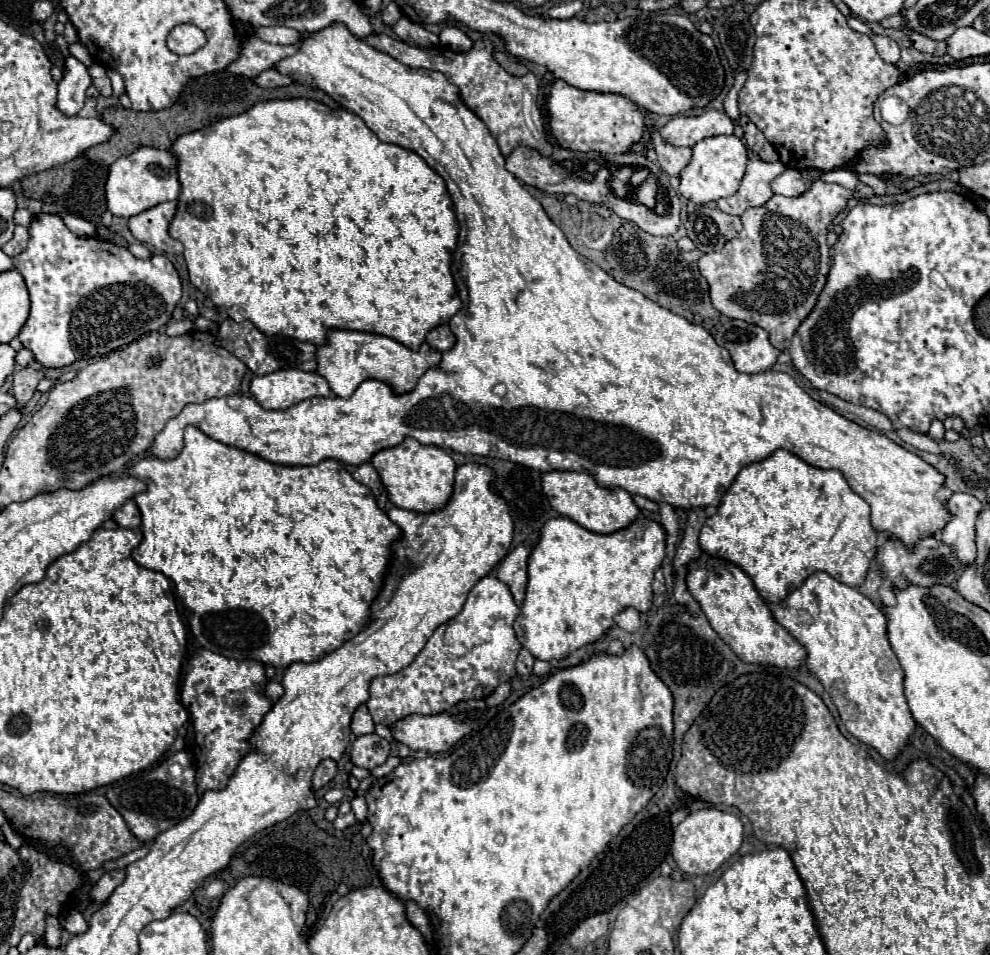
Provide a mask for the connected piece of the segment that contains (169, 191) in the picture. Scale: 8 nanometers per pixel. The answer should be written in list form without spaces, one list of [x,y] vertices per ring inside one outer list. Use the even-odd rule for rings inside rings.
[[[139,147],[131,155],[119,157],[109,167],[109,175],[107,175],[107,183],[105,183],[105,199],[107,199],[107,209],[115,217],[129,219],[159,203],[175,201],[177,195],[179,195],[179,181],[177,181],[175,157],[171,155],[171,151]]]

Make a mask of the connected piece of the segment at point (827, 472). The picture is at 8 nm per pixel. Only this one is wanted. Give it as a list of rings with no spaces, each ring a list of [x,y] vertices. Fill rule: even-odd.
[[[777,449],[767,459],[739,471],[717,513],[705,521],[699,543],[709,555],[727,559],[741,567],[753,579],[765,601],[781,603],[817,571],[825,571],[849,587],[859,587],[865,581],[869,565],[877,553],[877,535],[869,513],[871,507],[855,491],[851,491],[841,471],[811,467],[791,451]]]

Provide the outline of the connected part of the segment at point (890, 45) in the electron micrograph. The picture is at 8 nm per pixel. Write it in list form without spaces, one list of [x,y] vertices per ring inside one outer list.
[[[873,35],[873,43],[881,55],[881,59],[885,63],[891,63],[895,65],[899,59],[901,59],[901,49],[895,41],[891,41],[889,37],[883,37],[883,35]]]

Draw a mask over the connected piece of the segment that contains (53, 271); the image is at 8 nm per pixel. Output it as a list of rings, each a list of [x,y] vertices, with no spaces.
[[[41,213],[37,215],[37,219],[33,219],[33,223],[29,225],[29,235],[31,239],[27,249],[21,255],[13,257],[13,265],[23,275],[31,299],[29,317],[21,327],[17,339],[25,349],[33,353],[35,361],[41,367],[57,369],[81,359],[107,355],[151,331],[163,329],[171,321],[173,309],[181,299],[181,283],[173,263],[165,255],[153,253],[149,259],[137,259],[125,247],[113,245],[109,241],[101,241],[95,237],[77,237],[65,227],[59,215],[49,213]]]

